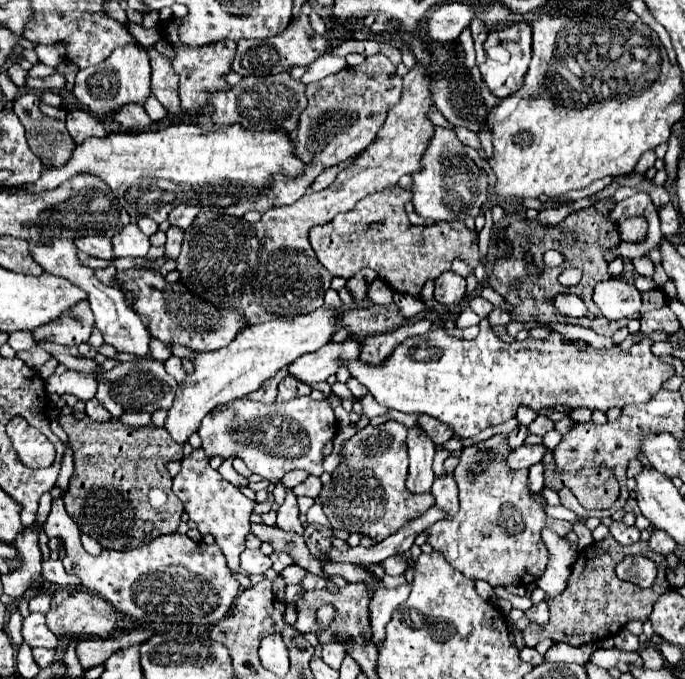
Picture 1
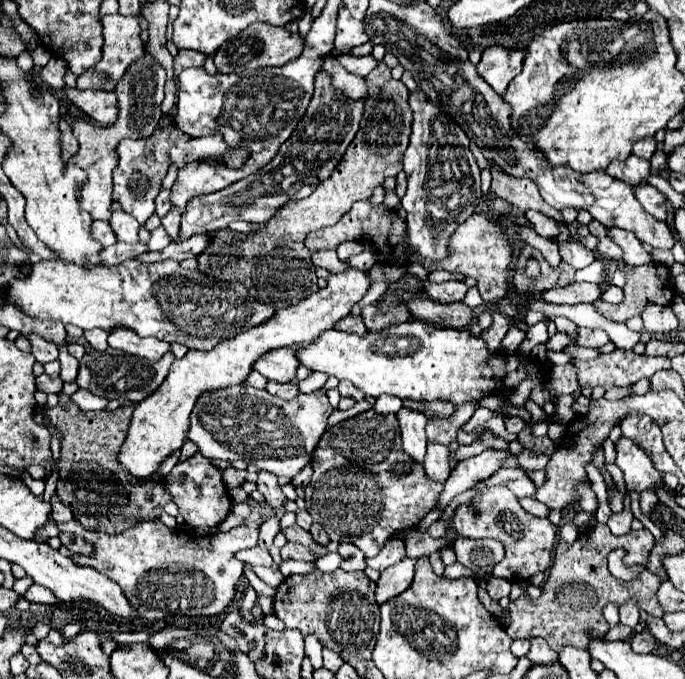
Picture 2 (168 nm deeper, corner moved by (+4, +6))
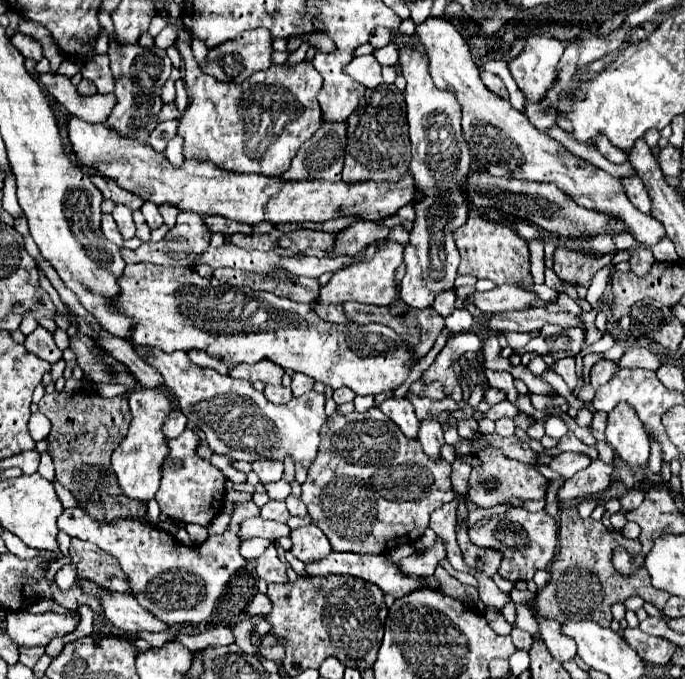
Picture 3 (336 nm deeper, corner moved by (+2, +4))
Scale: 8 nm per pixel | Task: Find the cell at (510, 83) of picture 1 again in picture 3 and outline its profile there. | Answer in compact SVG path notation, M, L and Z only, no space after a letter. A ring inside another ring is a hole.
M483 73L483 75L481 75L481 79L483 79L483 83L485 83L485 87L487 87L489 91L493 91L495 95L499 95L499 97L507 99L507 89L505 89L503 81L501 81L497 75L491 75L491 73Z

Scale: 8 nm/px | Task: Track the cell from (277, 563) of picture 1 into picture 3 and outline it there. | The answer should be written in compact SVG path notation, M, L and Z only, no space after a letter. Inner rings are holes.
M305 525L291 531L291 553L301 561L321 561L325 555L329 555L333 549L329 545L329 539L323 535L323 531L315 525Z

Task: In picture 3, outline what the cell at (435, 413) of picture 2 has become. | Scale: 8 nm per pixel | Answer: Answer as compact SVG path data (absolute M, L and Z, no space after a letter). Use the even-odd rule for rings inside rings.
M415 381L411 387L409 387L409 391L411 393L417 393L417 395L425 395L425 397L431 397L431 399L435 399L435 401L441 401L443 397L445 397L445 393L443 393L443 387L441 387L441 383L423 383L423 381Z

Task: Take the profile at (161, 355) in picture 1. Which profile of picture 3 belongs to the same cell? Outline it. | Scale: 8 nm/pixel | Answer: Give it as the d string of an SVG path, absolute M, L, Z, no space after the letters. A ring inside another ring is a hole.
M189 351L187 355L189 355L189 359L193 359L193 363L197 363L201 367L209 367L209 369L215 369L219 373L227 373L229 371L223 361L217 361L213 357L209 357L205 351Z

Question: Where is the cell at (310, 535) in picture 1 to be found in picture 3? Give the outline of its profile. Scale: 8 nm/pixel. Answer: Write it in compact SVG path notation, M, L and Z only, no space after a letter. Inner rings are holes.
M289 495L289 497L285 499L285 503L287 503L287 509L289 509L289 513L291 513L291 515L297 515L297 517L305 517L305 515L307 515L305 503L303 503L299 497Z

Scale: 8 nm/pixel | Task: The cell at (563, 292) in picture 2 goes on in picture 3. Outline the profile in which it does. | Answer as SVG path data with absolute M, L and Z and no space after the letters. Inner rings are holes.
M501 285L491 291L473 291L463 301L471 301L477 309L485 313L499 313L499 311L519 311L527 309L531 299L535 299L533 293L517 289L515 285Z

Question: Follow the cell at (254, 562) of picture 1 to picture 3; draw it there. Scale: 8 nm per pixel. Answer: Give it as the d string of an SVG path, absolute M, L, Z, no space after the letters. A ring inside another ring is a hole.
M275 547L267 549L267 553L257 559L257 575L267 583L287 583L287 569L287 563L277 557Z

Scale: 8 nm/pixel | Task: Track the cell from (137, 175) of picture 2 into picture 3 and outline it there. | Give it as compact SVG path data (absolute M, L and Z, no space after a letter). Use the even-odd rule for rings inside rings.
M135 211L133 217L135 217L135 225L137 225L137 233L135 233L135 235L137 235L141 241L149 241L149 237L151 237L151 229L149 229L149 225L145 223L141 211Z

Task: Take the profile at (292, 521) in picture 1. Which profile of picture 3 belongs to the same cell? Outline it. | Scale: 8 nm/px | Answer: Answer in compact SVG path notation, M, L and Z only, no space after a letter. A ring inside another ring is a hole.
M259 459L259 461L253 461L251 467L259 475L261 483L279 481L283 477L283 463L277 459Z

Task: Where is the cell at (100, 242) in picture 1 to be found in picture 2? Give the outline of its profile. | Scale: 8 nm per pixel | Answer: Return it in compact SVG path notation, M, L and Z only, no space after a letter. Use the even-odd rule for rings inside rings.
M93 221L91 237L97 243L101 243L101 247L109 247L109 245L113 245L117 241L115 233L113 233L113 229L111 229L111 225L107 221Z

